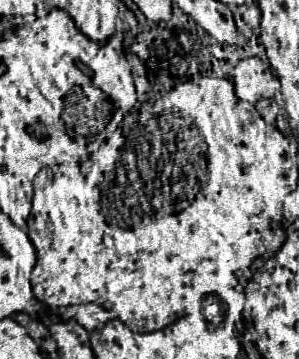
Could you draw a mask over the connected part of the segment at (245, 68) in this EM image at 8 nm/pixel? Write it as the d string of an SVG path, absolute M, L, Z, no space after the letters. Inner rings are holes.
M243 58L233 70L233 86L237 98L257 104L263 98L273 98L279 80L273 70L257 58Z

